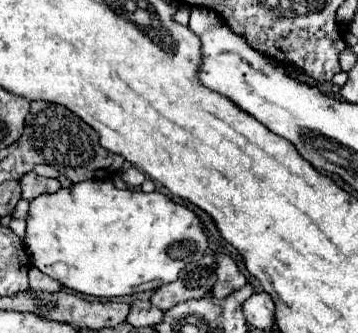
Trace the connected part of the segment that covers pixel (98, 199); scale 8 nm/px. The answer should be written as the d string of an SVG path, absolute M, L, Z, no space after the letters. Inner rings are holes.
M82 181L72 185L70 189L60 189L52 195L40 195L30 203L30 211L26 217L26 251L34 263L34 267L38 267L42 273L46 273L48 277L60 281L64 287L74 289L78 293L86 293L86 295L94 295L94 297L124 297L124 295L132 295L132 293L140 293L140 291L154 291L164 283L172 283L178 279L180 271L192 263L198 261L200 257L204 257L208 253L210 241L204 229L202 219L188 207L174 203L172 199L168 199L162 193L144 193L144 191L132 191L132 189L116 189L112 181Z

